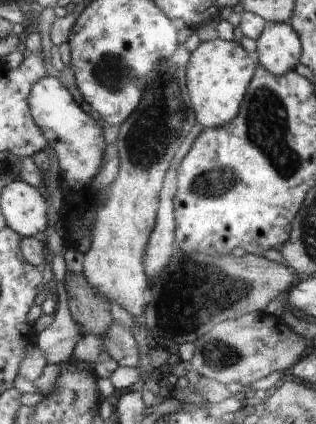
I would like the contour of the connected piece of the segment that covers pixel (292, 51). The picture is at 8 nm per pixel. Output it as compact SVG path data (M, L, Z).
M267 23L256 44L258 62L274 76L284 76L296 68L300 42L297 31L290 24Z

